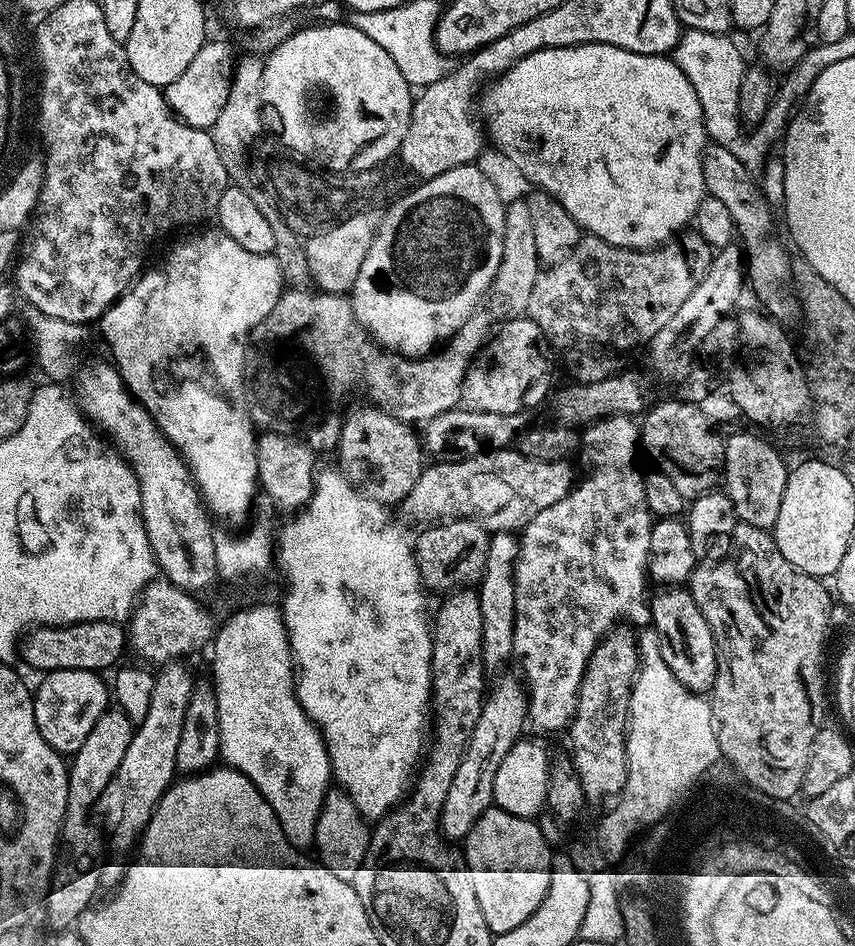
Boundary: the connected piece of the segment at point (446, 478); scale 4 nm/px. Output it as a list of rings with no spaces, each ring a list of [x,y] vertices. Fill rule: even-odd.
[[[519,450],[483,452],[477,456],[448,458],[443,462],[432,462],[420,473],[414,490],[402,501],[402,509],[408,516],[423,522],[443,522],[445,520],[477,520],[489,533],[516,532],[522,530],[535,516],[542,514],[546,506],[562,502],[566,494],[577,483],[578,475],[568,465],[567,459],[535,460]]]

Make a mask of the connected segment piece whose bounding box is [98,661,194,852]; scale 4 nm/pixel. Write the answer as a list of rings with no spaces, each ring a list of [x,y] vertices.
[[[172,661],[157,669],[146,718],[135,725],[130,746],[126,746],[126,755],[122,757],[122,766],[118,766],[114,778],[100,795],[98,816],[102,821],[107,843],[111,847],[113,844],[120,852],[126,851],[131,844],[133,847],[139,841],[154,814],[156,803],[162,799],[177,775],[178,738],[182,738],[184,711],[194,687],[194,679],[192,680],[183,664],[185,663],[181,661]]]

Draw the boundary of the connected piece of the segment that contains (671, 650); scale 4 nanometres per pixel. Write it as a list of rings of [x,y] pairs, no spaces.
[[[664,586],[659,591],[660,593],[650,600],[650,628],[656,633],[660,643],[662,662],[670,666],[670,674],[674,674],[674,678],[678,678],[682,686],[692,692],[711,693],[712,684],[716,681],[716,643],[706,618],[702,618],[702,610],[698,610],[698,602],[694,602],[691,592],[684,586]]]

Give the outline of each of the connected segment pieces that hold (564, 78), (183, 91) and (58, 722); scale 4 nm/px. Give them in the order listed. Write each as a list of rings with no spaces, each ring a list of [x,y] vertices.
[[[579,44],[573,48],[543,48],[534,54],[530,54],[526,58],[522,58],[514,66],[510,66],[505,72],[500,73],[483,89],[484,96],[484,112],[482,108],[482,120],[486,125],[487,135],[496,143],[496,148],[532,183],[539,191],[549,192],[558,202],[562,202],[562,206],[566,206],[566,214],[570,214],[570,218],[574,218],[574,222],[578,222],[578,226],[589,236],[597,236],[606,242],[610,242],[619,248],[658,248],[662,244],[667,244],[677,234],[683,233],[685,229],[693,223],[693,216],[698,210],[699,203],[702,202],[706,193],[704,190],[704,179],[702,178],[702,158],[706,147],[706,133],[704,131],[704,111],[698,102],[698,94],[694,94],[694,86],[690,86],[690,78],[686,78],[686,74],[682,74],[682,70],[676,65],[675,59],[663,56],[647,56],[646,54],[638,54],[630,50],[622,50],[618,46],[610,46],[609,44]]]
[[[209,39],[200,47],[198,54],[194,54],[194,62],[190,62],[190,66],[186,66],[186,70],[182,70],[182,74],[163,89],[168,105],[185,124],[212,129],[214,122],[218,122],[218,114],[222,114],[222,106],[226,106],[233,67],[234,55],[232,56],[231,46],[220,40]]]
[[[58,670],[47,673],[41,679],[44,681],[34,688],[34,718],[38,722],[42,738],[46,738],[46,742],[55,752],[75,754],[86,734],[90,734],[90,726],[94,726],[104,709],[109,707],[110,688],[100,679],[97,673],[90,670]]]

